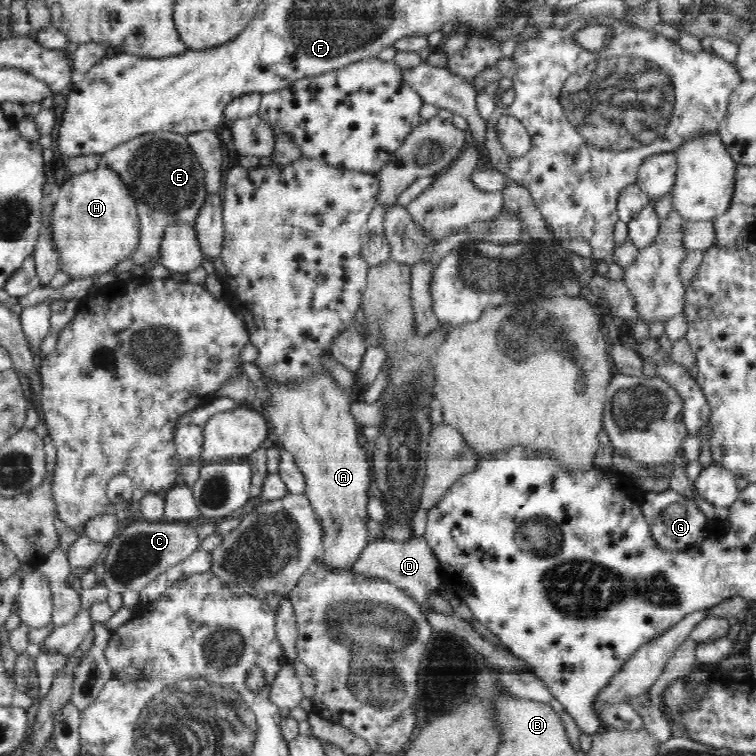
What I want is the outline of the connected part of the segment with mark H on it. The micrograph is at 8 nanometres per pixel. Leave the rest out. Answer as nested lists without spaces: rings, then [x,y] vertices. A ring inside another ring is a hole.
[[[103,162],[94,172],[62,175],[61,180],[60,196],[50,216],[59,269],[74,279],[104,277],[136,252],[141,230],[136,202],[123,178]]]

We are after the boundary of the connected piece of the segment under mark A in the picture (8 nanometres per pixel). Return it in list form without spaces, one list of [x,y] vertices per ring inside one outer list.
[[[320,377],[319,380],[315,382],[315,384],[302,386],[302,388],[298,389],[274,389],[272,388],[272,385],[268,385],[268,378],[265,378],[265,380],[267,389],[270,391],[270,399],[268,401],[268,405],[263,406],[264,412],[268,414],[268,420],[270,420],[270,424],[274,426],[274,432],[276,432],[276,436],[278,436],[278,446],[281,446],[294,455],[296,464],[298,465],[302,475],[304,475],[304,494],[306,497],[308,497],[308,500],[312,505],[312,510],[314,513],[316,513],[316,518],[320,521],[320,526],[322,529],[323,562],[335,570],[351,568],[352,565],[358,562],[363,550],[366,549],[366,546],[369,544],[368,532],[366,532],[366,524],[364,524],[364,520],[366,520],[366,516],[368,516],[368,514],[366,514],[366,502],[368,502],[370,468],[372,468],[372,466],[370,466],[370,462],[368,462],[368,458],[366,458],[365,448],[358,444],[357,435],[361,430],[358,428],[358,426],[356,426],[354,415],[352,415],[352,409],[350,409],[350,404],[352,404],[352,400],[350,400],[351,392],[336,384],[333,377]]]

